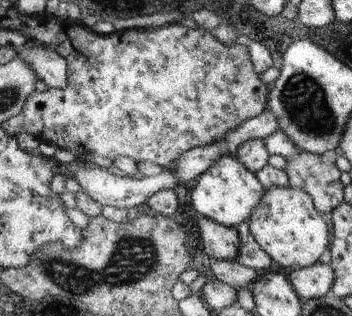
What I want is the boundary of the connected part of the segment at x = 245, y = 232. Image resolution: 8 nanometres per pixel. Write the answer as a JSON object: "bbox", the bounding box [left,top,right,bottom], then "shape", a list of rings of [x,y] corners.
{"bbox":[236,222,272,274],"shape":[[[248,222],[242,223],[236,229],[241,242],[236,262],[259,272],[259,274],[269,272],[272,260],[253,239]]]}

